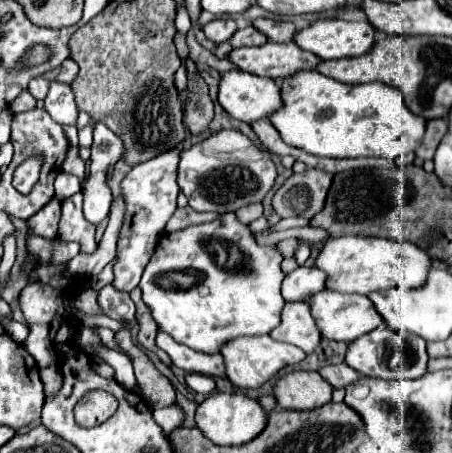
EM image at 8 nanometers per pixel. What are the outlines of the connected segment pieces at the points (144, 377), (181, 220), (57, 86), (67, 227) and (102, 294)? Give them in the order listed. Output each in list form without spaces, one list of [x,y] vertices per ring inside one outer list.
[[[122,329],[114,335],[114,339],[116,339],[118,347],[122,349],[122,353],[132,361],[142,397],[148,401],[148,405],[152,409],[172,405],[174,403],[174,387],[162,373],[158,373],[158,369],[152,365],[152,361],[146,357],[146,353],[134,343],[134,339],[130,337],[130,331]]]
[[[192,207],[176,209],[176,213],[174,213],[174,215],[170,217],[170,221],[166,223],[166,231],[172,233],[172,231],[178,231],[178,229],[196,225],[196,223],[212,221],[212,219],[216,219],[216,217],[218,217],[216,213],[198,213],[198,211],[192,211]]]
[[[52,81],[48,95],[44,99],[44,109],[52,119],[56,119],[56,123],[74,125],[78,117],[78,109],[74,103],[72,87],[60,81]]]
[[[76,193],[70,199],[66,199],[62,203],[62,219],[58,235],[62,239],[76,239],[84,253],[94,253],[96,249],[94,231],[96,227],[88,223],[82,213],[82,193]]]
[[[106,285],[98,291],[98,303],[100,303],[100,311],[106,317],[118,319],[118,321],[132,321],[134,319],[134,303],[130,299],[130,295],[116,291],[112,285]]]

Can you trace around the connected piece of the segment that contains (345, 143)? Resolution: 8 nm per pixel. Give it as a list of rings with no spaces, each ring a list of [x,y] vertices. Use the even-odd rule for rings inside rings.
[[[302,71],[302,75],[292,75],[292,79],[284,79],[280,87],[282,107],[272,113],[268,119],[278,129],[284,143],[304,149],[318,157],[386,157],[396,159],[402,153],[414,151],[422,139],[426,121],[418,115],[412,115],[408,111],[404,97],[394,87],[388,87],[384,83],[364,83],[364,85],[348,85],[340,83],[332,77],[320,75],[318,71]]]

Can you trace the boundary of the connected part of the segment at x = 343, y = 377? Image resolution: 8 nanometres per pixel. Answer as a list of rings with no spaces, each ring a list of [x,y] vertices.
[[[340,363],[340,365],[326,365],[326,367],[320,367],[318,373],[324,377],[324,381],[328,381],[332,387],[346,387],[354,381],[360,379],[360,373],[358,371],[352,371],[352,367],[348,367],[346,363]]]

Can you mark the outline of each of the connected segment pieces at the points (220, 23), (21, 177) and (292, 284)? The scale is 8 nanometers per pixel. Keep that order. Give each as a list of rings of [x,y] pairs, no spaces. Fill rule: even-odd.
[[[214,19],[214,21],[206,23],[206,25],[202,27],[202,31],[204,31],[204,35],[206,35],[210,41],[222,43],[222,41],[228,41],[228,39],[234,35],[236,23],[234,23],[232,19]]]
[[[30,155],[26,161],[22,161],[14,175],[12,175],[12,185],[16,191],[20,191],[22,195],[28,195],[40,175],[40,167],[42,167],[42,155]]]
[[[296,267],[282,281],[282,297],[286,301],[304,301],[306,295],[322,291],[326,287],[324,271],[316,267]]]

